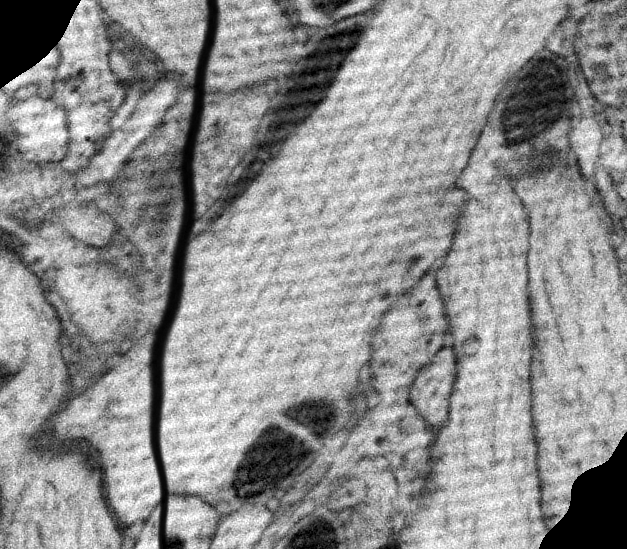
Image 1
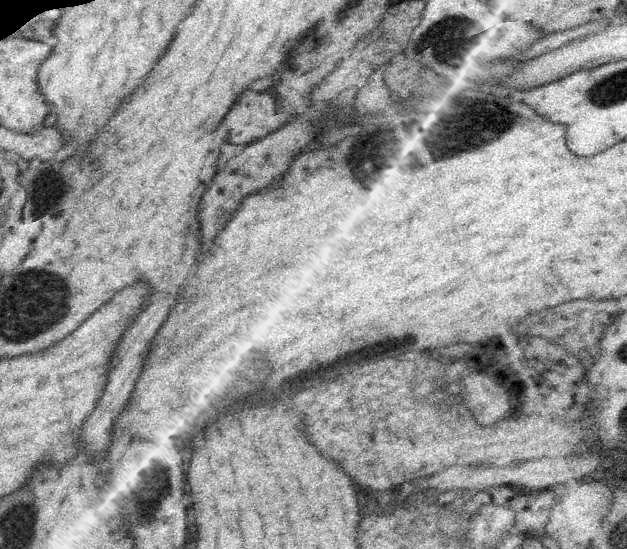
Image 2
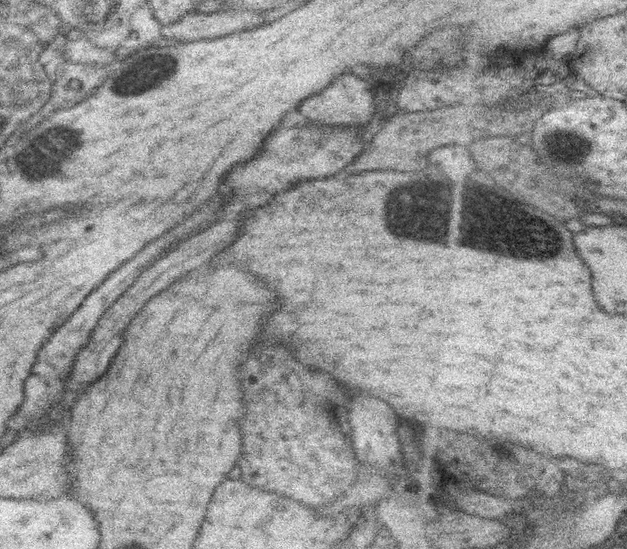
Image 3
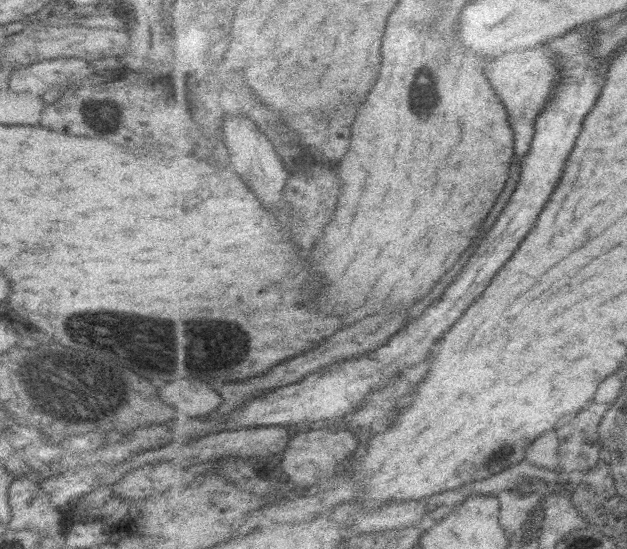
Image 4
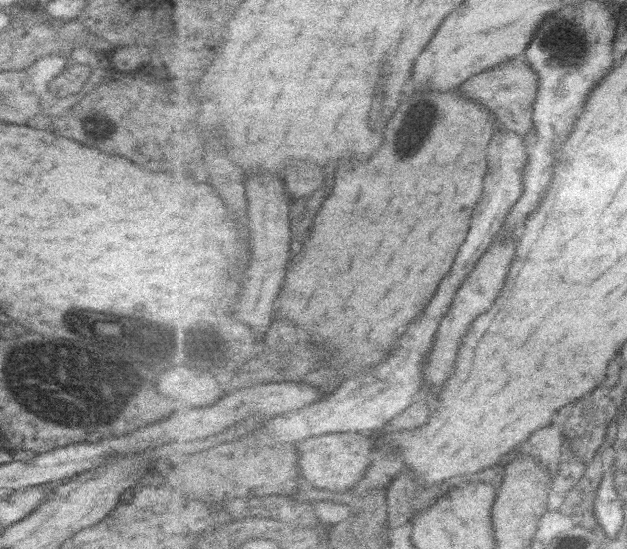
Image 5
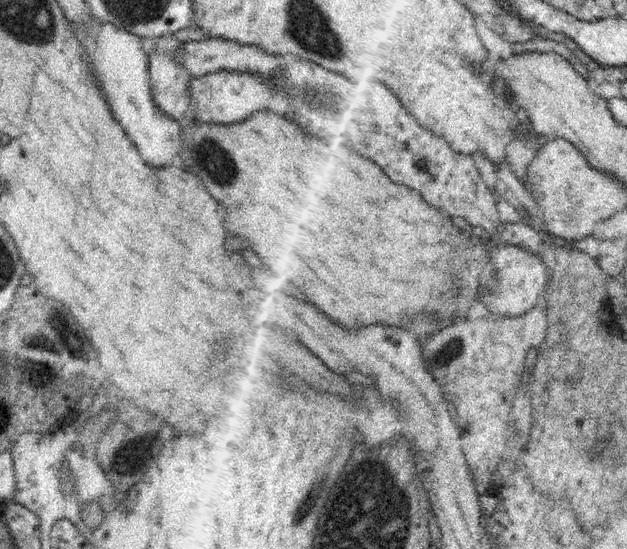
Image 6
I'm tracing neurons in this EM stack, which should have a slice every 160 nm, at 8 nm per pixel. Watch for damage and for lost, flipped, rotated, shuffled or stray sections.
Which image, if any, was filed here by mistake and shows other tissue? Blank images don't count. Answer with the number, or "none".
none

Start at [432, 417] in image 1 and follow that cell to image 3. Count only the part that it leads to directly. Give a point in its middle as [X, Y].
[346, 100]

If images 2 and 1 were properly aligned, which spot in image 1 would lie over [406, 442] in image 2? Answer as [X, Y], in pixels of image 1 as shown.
[169, 166]

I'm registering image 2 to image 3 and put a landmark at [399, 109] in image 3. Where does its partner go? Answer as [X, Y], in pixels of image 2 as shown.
[289, 98]

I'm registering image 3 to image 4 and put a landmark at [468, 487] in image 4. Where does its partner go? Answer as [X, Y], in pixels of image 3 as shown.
[183, 46]

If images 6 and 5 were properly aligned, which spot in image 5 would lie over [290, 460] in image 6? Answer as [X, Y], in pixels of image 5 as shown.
[122, 292]

